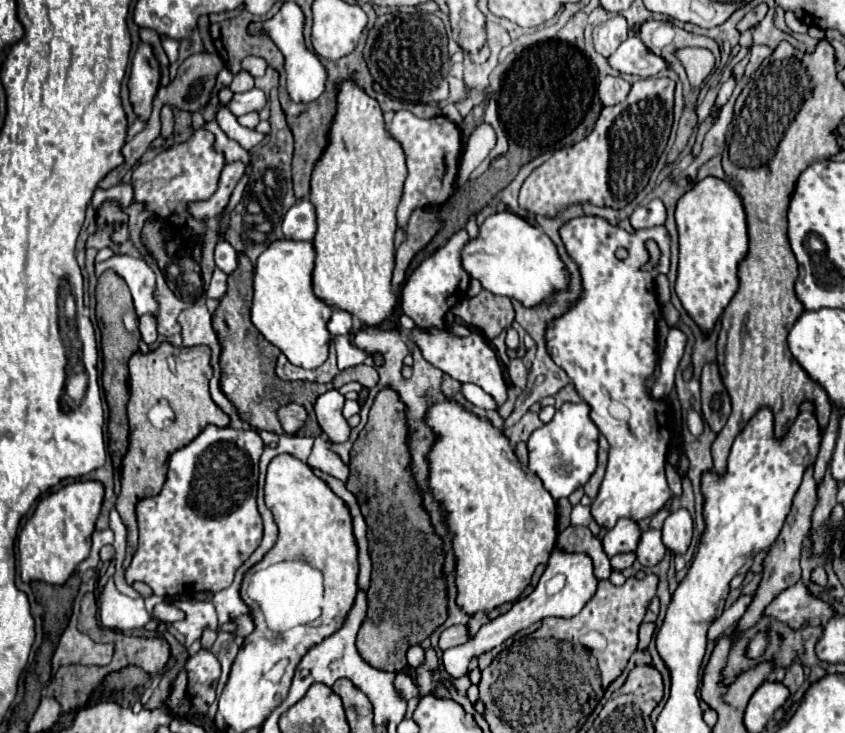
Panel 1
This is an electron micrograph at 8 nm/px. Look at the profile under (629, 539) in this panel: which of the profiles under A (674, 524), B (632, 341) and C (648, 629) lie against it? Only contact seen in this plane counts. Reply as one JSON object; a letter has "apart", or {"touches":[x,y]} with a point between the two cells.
{"A":"apart","B":{"touches":[622,517]},"C":"apart"}

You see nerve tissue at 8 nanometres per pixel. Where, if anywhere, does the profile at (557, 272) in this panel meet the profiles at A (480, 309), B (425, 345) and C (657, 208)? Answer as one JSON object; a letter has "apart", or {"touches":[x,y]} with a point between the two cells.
{"A":{"touches":[496,294]},"B":{"touches":[460,261]},"C":"apart"}

